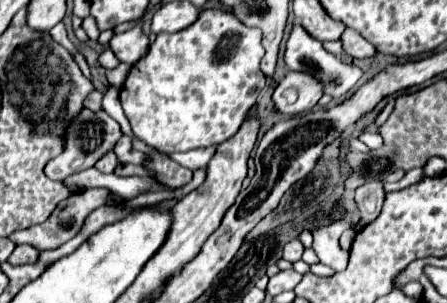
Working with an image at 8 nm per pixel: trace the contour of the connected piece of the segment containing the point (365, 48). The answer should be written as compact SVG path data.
M346 28L346 32L342 34L342 44L344 44L344 52L350 54L352 58L372 58L376 54L376 48L350 28Z

